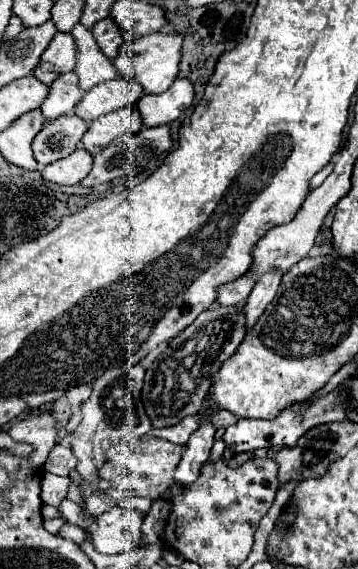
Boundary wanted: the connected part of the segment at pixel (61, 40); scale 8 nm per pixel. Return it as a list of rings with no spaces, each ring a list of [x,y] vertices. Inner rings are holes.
[[[57,33],[53,43],[49,43],[49,51],[41,57],[41,63],[35,67],[35,77],[43,83],[51,85],[61,73],[67,73],[77,63],[75,39],[71,33]]]

